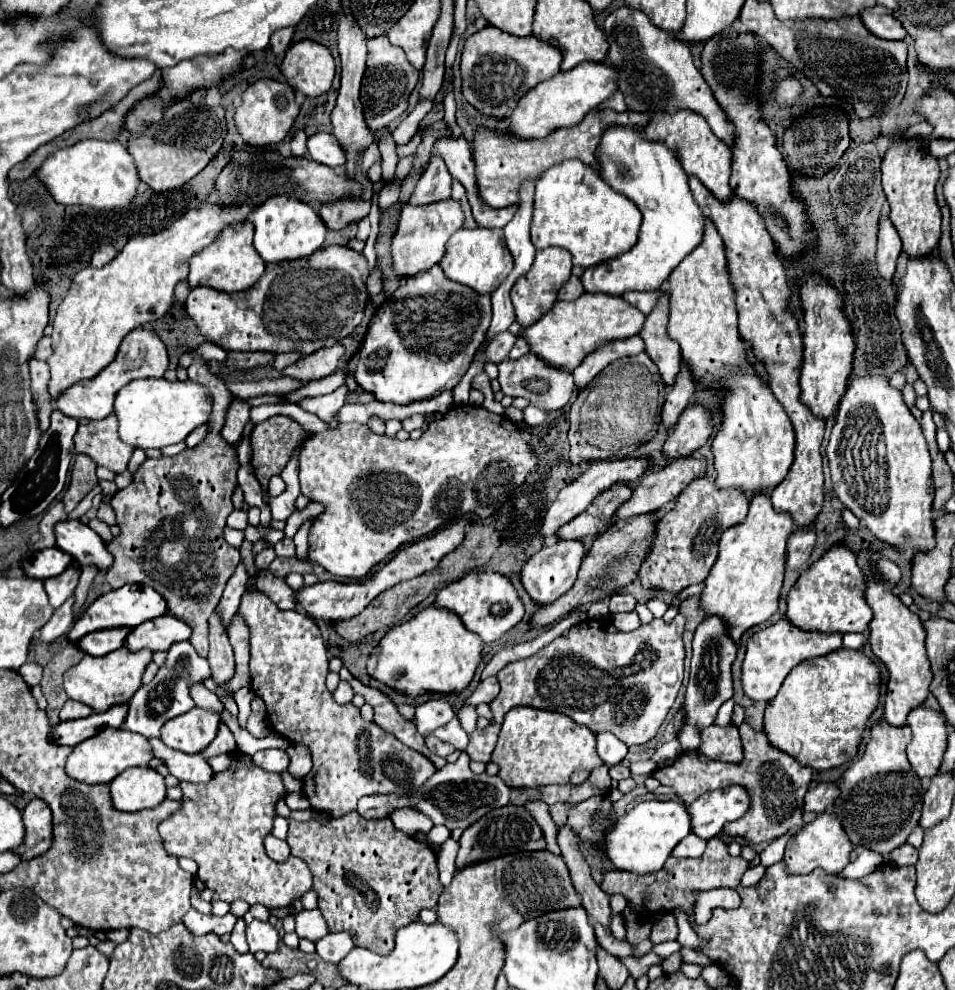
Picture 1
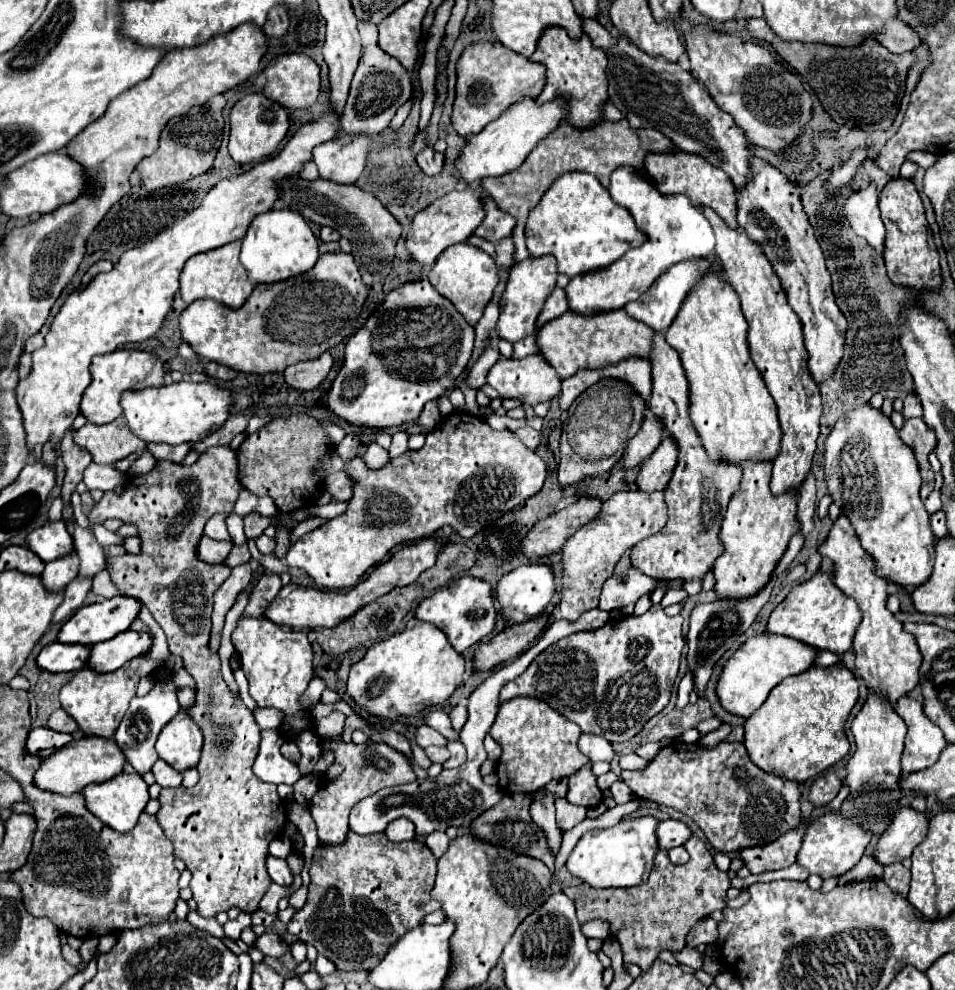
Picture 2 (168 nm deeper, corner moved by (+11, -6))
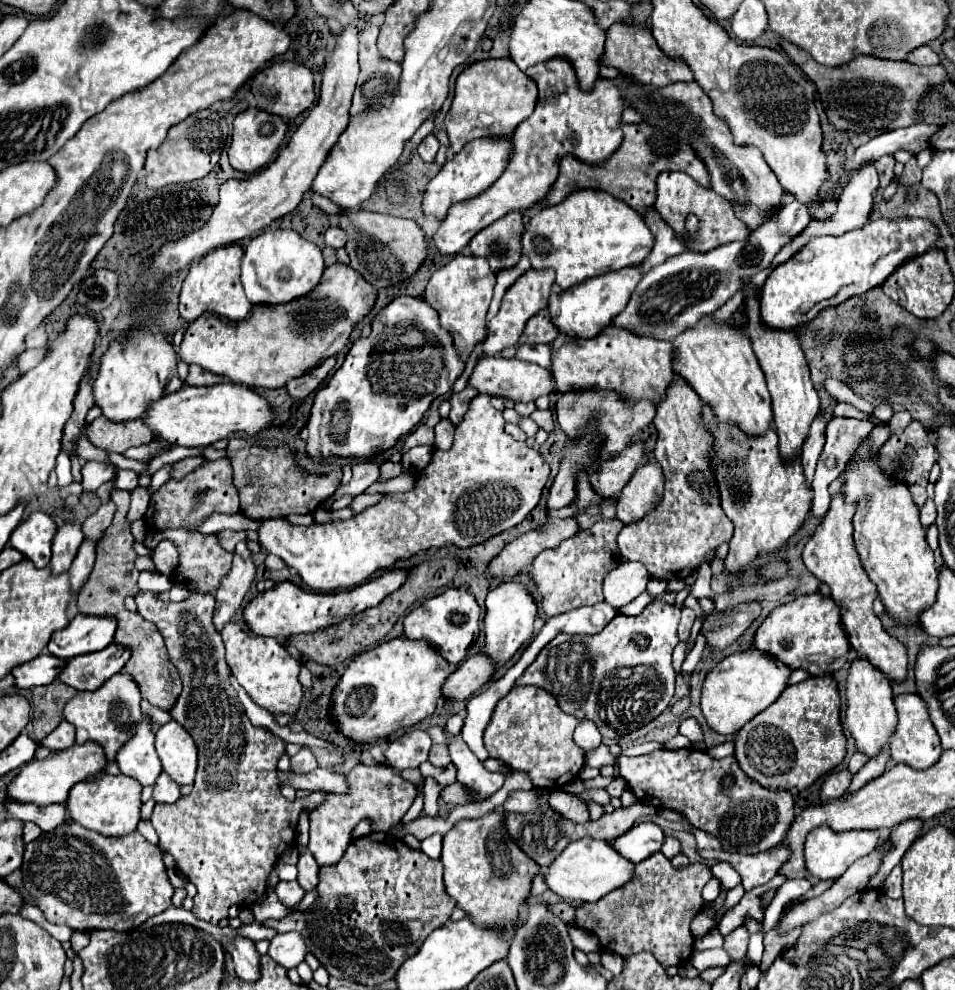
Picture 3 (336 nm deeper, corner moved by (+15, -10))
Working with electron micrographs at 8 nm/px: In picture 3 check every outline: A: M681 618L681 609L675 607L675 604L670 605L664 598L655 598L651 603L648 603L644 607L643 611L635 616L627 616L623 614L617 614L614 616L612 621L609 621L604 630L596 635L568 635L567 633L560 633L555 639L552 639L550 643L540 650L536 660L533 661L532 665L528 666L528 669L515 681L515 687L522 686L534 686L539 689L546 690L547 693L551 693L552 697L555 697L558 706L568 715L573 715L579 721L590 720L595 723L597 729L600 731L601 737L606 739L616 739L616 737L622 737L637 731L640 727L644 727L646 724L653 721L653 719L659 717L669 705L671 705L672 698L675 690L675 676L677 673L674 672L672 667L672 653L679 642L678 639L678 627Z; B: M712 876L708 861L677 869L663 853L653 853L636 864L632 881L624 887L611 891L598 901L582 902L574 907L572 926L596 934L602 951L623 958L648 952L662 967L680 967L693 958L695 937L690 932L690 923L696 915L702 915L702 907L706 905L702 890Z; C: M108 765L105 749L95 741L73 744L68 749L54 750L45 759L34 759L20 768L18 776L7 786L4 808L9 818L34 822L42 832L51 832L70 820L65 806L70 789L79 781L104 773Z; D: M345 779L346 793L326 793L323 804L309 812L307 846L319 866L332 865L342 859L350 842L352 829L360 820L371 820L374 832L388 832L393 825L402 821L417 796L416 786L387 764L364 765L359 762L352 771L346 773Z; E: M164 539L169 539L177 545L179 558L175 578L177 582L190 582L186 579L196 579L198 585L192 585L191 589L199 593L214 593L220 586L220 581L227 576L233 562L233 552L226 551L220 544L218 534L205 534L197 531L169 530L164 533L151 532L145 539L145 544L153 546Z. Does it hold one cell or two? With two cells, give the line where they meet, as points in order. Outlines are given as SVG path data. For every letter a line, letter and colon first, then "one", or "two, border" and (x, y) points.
A: one
B: one
C: two, border (6, 797), (18, 802), (33, 802), (41, 805), (51, 803), (64, 804)
D: one
E: one

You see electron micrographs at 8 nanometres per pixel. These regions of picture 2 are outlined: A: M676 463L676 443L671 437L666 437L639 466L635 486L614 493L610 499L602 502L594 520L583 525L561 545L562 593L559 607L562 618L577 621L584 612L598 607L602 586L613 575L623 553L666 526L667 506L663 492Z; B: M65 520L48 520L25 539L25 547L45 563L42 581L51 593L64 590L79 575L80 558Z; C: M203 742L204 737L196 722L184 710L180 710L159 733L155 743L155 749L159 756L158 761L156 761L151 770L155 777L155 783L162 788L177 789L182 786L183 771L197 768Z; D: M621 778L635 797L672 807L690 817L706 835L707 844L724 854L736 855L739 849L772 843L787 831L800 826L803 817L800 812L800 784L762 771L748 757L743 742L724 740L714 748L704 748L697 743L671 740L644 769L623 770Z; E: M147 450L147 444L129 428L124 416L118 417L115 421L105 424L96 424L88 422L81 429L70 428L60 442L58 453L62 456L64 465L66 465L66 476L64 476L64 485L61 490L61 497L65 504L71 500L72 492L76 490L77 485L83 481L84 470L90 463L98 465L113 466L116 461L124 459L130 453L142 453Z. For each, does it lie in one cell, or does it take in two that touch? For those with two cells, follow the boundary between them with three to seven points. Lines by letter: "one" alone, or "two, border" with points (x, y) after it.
A: two, border (634, 487), (645, 493), (655, 490), (663, 491)
B: two, border (74, 550), (59, 557), (45, 564)
C: two, border (158, 758), (162, 758), (182, 772)
D: one
E: two, border (75, 430), (72, 433), (73, 439), (91, 455), (93, 461)

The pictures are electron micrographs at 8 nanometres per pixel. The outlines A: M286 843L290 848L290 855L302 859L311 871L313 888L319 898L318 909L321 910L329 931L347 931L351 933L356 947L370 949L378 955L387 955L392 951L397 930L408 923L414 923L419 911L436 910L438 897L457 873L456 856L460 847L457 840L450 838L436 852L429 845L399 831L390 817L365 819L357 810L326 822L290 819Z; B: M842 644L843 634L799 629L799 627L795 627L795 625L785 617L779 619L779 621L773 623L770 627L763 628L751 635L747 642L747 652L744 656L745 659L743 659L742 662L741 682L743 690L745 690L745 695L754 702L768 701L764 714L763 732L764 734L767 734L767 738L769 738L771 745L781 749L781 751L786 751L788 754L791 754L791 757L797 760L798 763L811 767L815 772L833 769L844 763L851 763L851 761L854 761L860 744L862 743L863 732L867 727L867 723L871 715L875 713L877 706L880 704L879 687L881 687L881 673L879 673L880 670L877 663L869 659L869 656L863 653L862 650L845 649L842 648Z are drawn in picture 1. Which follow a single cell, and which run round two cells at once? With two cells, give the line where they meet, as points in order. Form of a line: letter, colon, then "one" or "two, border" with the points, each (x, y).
A: two, border (436, 852), (438, 880), (442, 889)
B: two, border (841, 648), (802, 660), (786, 675), (778, 691), (769, 702)

